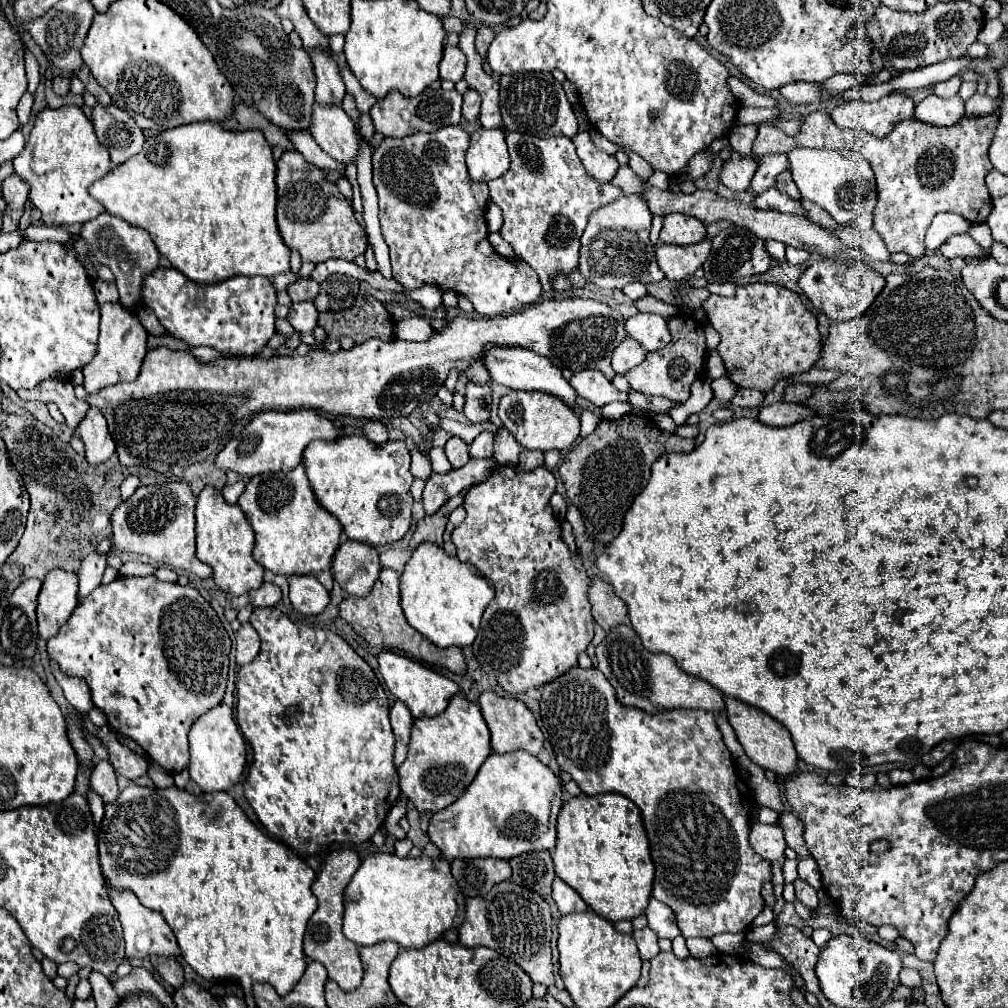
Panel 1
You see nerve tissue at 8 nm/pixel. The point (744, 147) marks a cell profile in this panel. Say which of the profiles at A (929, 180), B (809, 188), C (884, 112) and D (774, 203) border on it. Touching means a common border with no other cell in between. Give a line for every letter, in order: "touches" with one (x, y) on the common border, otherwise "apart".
A: touches (752, 141)
B: apart
C: apart
D: apart

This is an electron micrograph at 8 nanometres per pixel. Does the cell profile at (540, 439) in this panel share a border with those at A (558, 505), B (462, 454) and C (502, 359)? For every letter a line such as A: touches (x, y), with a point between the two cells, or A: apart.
A: apart
B: apart
C: touches (549, 394)

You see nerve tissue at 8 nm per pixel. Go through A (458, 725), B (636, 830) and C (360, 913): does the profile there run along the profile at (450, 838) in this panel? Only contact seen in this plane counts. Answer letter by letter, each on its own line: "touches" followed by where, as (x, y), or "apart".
A: touches (466, 788)
B: touches (555, 824)
C: touches (446, 859)

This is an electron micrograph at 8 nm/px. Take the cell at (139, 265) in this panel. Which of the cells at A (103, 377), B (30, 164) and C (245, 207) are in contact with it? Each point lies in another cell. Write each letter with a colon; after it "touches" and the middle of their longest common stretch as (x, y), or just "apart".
A: touches (125, 305)
B: touches (93, 217)
C: touches (135, 227)

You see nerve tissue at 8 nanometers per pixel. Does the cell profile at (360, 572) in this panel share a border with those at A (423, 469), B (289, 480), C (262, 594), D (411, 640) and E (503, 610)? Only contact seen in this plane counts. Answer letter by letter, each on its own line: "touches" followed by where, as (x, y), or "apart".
A: apart
B: touches (332, 556)
C: apart
D: touches (370, 588)
E: apart

